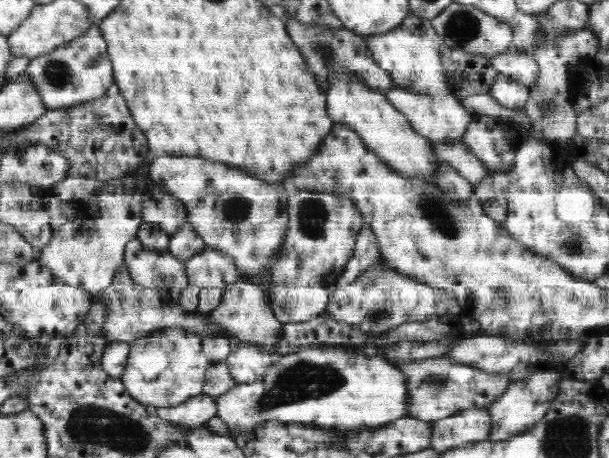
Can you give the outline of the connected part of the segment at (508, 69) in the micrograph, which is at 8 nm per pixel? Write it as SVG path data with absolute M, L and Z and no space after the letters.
M516 49L494 55L491 57L491 65L494 70L516 79L518 83L524 84L524 86L531 87L536 84L539 75L538 63L531 55L516 52Z

